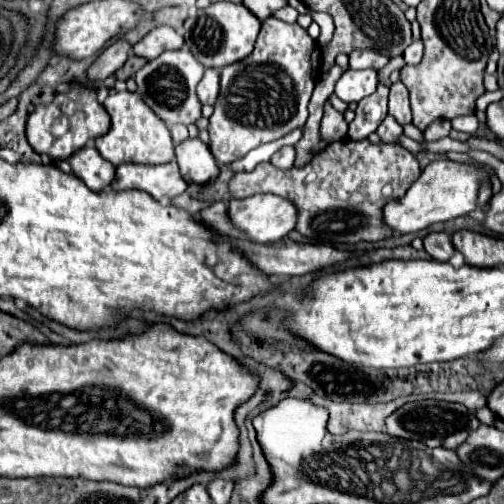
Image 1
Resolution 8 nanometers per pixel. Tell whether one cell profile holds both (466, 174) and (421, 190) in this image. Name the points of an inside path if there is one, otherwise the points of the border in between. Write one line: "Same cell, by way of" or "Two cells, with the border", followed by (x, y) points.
Same cell, by way of (444, 184)

